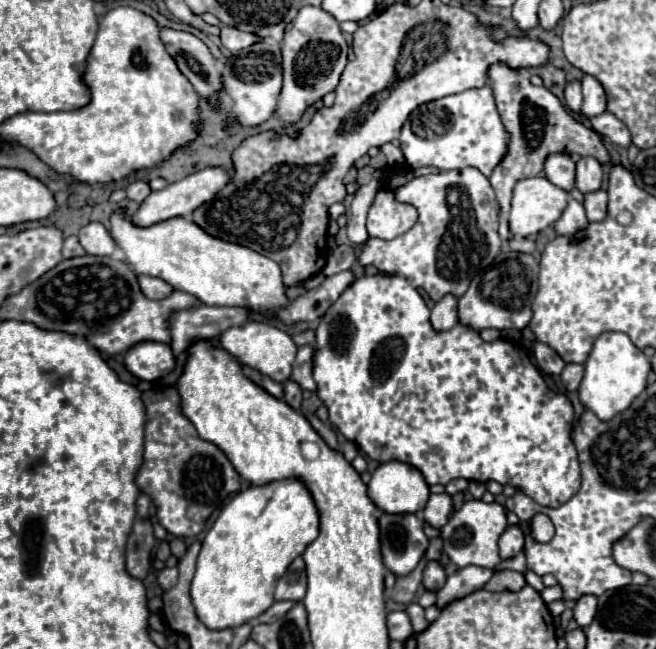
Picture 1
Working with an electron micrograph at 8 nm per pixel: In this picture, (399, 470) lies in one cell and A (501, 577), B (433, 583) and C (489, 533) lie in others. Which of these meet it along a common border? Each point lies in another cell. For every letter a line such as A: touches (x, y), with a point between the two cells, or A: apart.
A: apart
B: apart
C: apart

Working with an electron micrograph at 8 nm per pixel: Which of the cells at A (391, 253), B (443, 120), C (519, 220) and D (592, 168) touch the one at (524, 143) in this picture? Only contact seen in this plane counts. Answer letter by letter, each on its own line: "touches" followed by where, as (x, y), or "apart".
A: touches (493, 191)
B: touches (504, 128)
C: touches (514, 187)
D: touches (594, 157)

